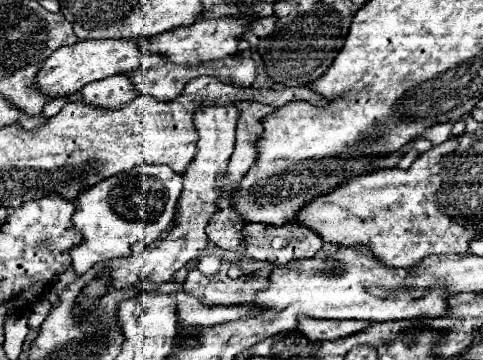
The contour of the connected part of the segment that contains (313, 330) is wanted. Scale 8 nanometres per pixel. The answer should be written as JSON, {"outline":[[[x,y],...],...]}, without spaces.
{"outline":[[[300,320],[300,332],[310,340],[340,340],[344,336],[364,330],[370,322],[366,320]]]}

